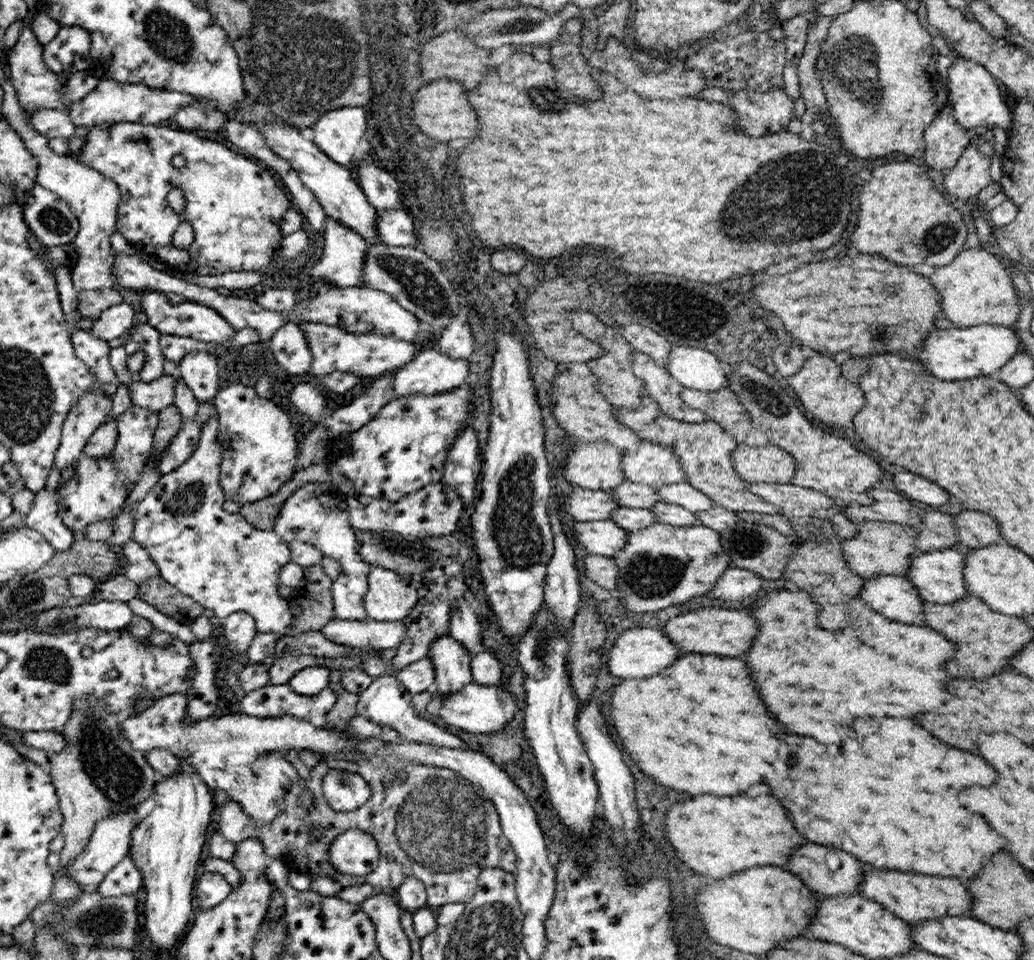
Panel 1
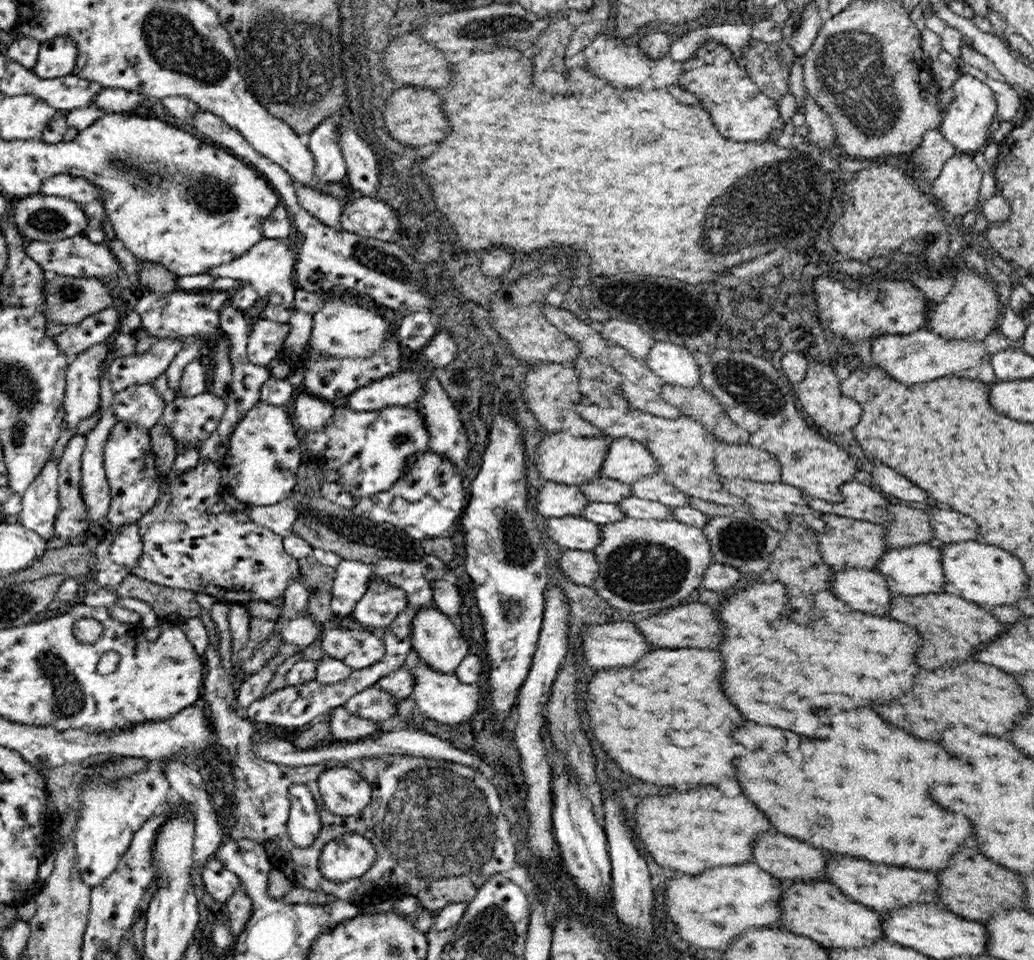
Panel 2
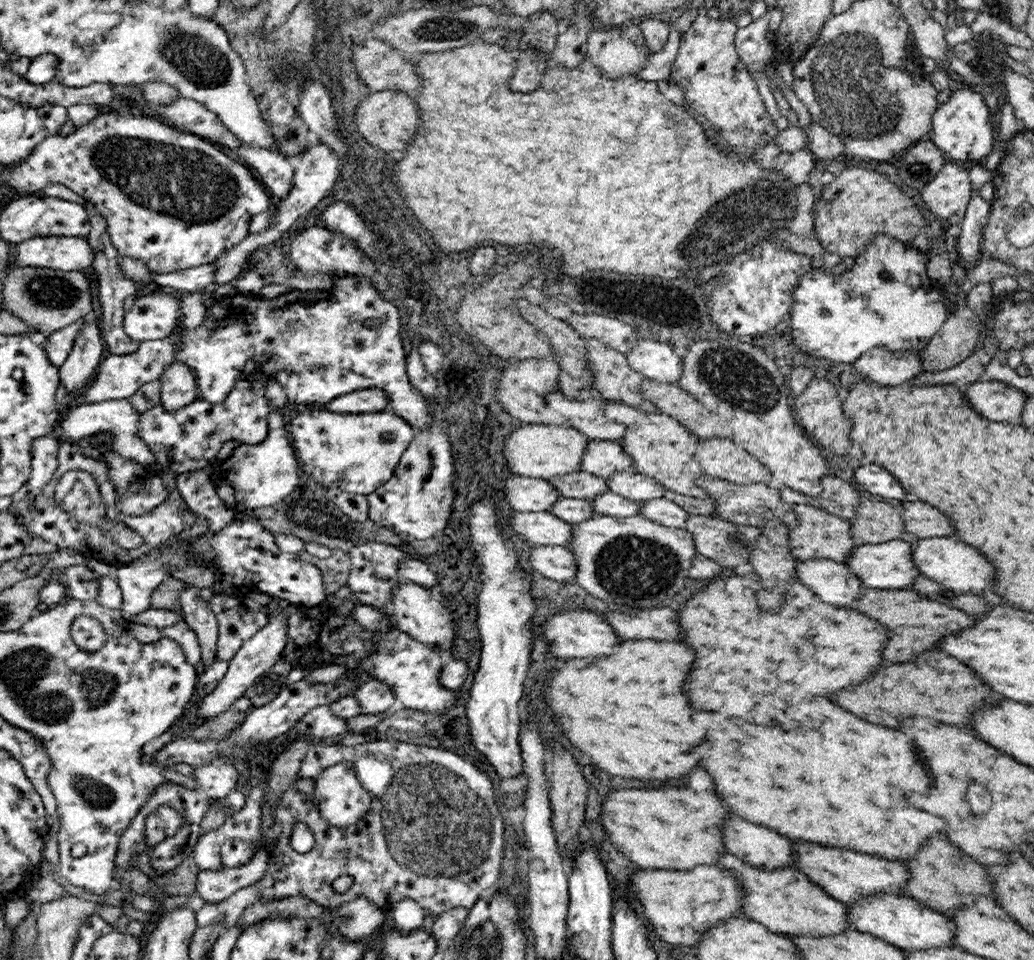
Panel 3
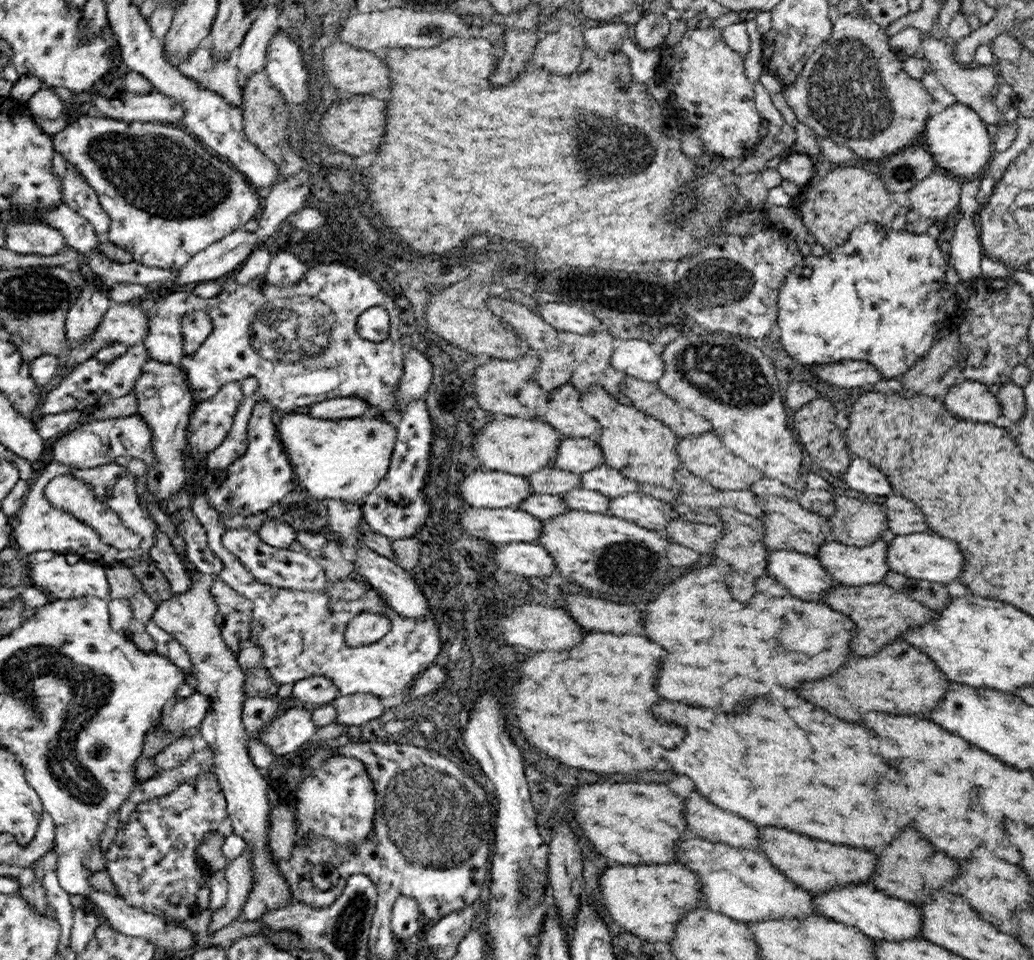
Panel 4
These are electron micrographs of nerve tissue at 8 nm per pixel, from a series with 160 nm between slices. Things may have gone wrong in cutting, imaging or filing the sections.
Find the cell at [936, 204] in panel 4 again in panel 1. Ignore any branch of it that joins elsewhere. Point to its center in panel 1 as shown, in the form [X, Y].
[972, 174]

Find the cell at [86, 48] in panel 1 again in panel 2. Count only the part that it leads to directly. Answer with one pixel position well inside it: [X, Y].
[58, 57]

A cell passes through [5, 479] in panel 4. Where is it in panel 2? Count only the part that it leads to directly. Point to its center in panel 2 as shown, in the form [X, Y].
[5, 351]

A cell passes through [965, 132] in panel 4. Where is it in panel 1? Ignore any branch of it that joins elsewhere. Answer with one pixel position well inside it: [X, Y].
[977, 102]

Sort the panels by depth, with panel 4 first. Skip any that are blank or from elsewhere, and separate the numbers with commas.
4, 3, 2, 1

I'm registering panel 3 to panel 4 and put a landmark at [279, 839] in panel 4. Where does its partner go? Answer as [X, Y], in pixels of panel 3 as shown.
[279, 839]

